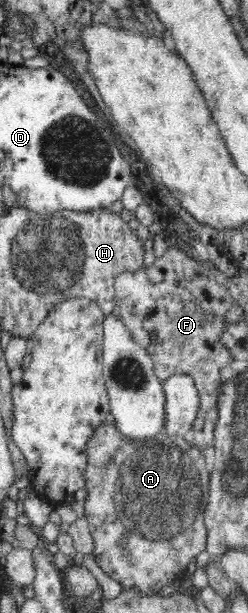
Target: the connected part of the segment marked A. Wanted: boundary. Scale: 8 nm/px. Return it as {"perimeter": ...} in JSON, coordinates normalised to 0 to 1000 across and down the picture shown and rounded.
{"perimeter":[[[419,688],[379,700],[379,706],[343,728],[347,760],[335,781],[343,781],[343,796],[355,804],[339,822],[339,842],[351,847],[351,853],[359,853],[359,861],[375,873],[375,887],[383,889],[375,905],[383,907],[383,917],[415,928],[427,938],[484,951],[496,961],[544,959],[577,972],[629,971],[649,959],[677,956],[714,945],[738,943],[766,912],[794,909],[802,902],[831,897],[839,868],[823,853],[823,835],[843,812],[843,790],[839,783],[823,786],[819,781],[839,781],[843,777],[810,777],[810,781],[794,780],[802,770],[786,770],[786,767],[802,767],[802,760],[819,763],[827,750],[786,750],[786,757],[770,757],[770,750],[754,750],[762,736],[722,728],[722,718],[730,718],[726,713],[673,710],[665,705],[649,705],[629,713],[536,718],[488,708],[456,688]]]}

